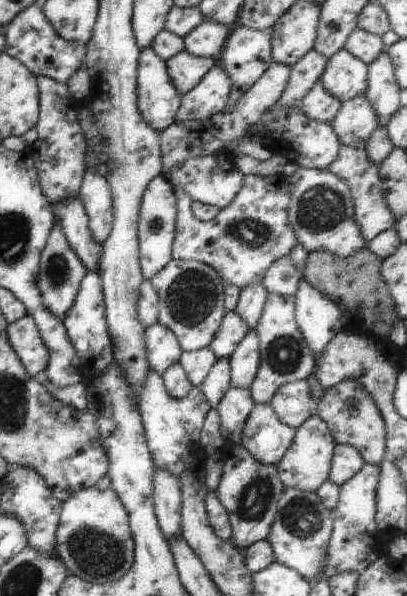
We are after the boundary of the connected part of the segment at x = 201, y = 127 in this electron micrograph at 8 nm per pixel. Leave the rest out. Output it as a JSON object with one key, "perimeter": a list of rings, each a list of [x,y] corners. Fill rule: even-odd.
{"perimeter":[[[273,61],[265,70],[264,76],[257,80],[257,83],[245,94],[233,111],[221,112],[213,116],[209,122],[186,121],[171,124],[167,129],[164,129],[160,134],[162,175],[168,180],[170,172],[190,157],[205,157],[220,151],[228,153],[223,147],[225,144],[250,138],[253,125],[257,124],[261,116],[281,99],[290,71],[291,67]]]}

